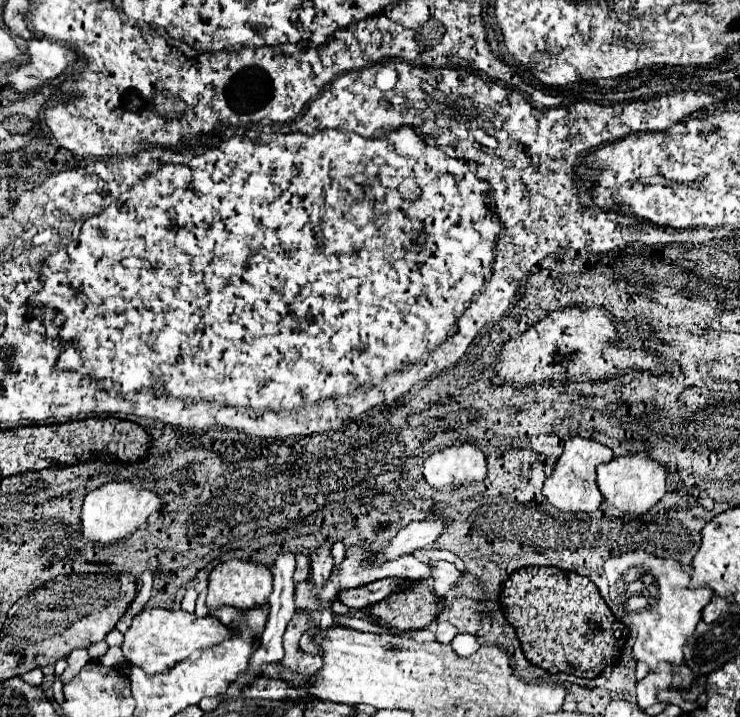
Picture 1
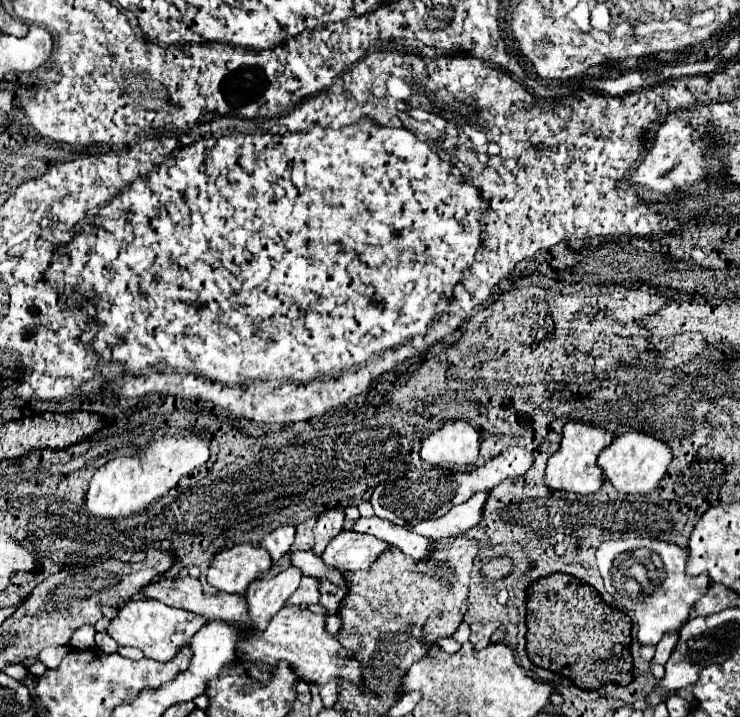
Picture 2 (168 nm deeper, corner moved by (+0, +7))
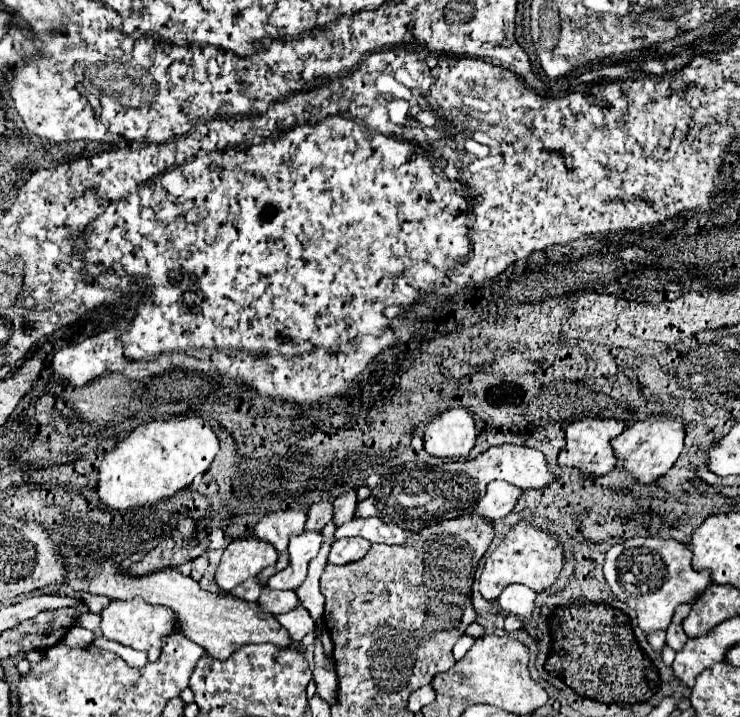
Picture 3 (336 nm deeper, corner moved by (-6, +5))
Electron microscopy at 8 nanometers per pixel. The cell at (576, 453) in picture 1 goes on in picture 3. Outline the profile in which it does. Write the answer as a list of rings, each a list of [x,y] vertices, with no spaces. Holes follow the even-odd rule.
[[[583,418],[577,422],[571,422],[565,428],[567,434],[567,444],[565,448],[559,452],[559,466],[575,466],[579,468],[585,476],[601,476],[607,474],[615,468],[615,456],[613,456],[613,448],[609,444],[611,438],[615,438],[621,430],[625,428],[625,422],[615,420],[615,418]]]

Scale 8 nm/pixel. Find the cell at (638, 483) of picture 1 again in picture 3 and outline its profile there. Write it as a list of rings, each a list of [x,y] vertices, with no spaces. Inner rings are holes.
[[[667,412],[659,416],[649,416],[643,422],[635,422],[627,426],[619,436],[611,440],[617,460],[623,462],[623,468],[631,472],[641,484],[651,484],[659,476],[663,476],[679,458],[685,438],[685,422],[679,416],[671,416]]]

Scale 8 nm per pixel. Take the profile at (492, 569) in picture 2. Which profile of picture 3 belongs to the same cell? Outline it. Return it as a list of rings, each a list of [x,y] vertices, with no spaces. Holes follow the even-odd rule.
[[[519,520],[505,536],[505,540],[495,548],[495,552],[485,562],[485,568],[479,578],[479,590],[483,598],[499,598],[505,586],[509,584],[525,584],[531,590],[545,592],[555,584],[559,572],[563,570],[565,556],[559,538],[547,530],[541,530],[527,520]]]

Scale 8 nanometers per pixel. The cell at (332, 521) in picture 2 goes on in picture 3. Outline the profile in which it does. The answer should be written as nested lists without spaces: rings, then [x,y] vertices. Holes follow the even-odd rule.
[[[349,490],[349,492],[343,492],[335,502],[335,514],[333,514],[333,522],[339,526],[339,524],[345,524],[347,520],[353,518],[353,512],[355,512],[355,506],[357,506],[357,492],[355,490]]]

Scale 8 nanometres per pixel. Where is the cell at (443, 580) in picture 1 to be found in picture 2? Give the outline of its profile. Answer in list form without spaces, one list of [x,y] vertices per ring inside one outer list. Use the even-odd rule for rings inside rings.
[[[359,518],[353,526],[355,532],[365,532],[365,534],[373,534],[379,540],[389,542],[391,546],[397,546],[401,552],[405,552],[407,556],[411,556],[413,560],[421,562],[421,560],[429,560],[431,552],[433,552],[433,542],[429,538],[423,538],[419,534],[409,532],[407,528],[395,526],[387,520],[381,518]]]

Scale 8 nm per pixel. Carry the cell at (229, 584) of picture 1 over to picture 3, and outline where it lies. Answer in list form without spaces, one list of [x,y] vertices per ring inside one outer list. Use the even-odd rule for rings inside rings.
[[[257,536],[233,540],[223,552],[215,580],[221,590],[231,592],[235,586],[257,576],[263,568],[273,566],[275,562],[277,550],[269,542],[257,540]]]

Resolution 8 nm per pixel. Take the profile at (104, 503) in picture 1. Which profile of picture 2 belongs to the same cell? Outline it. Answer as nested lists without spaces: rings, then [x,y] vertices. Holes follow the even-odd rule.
[[[155,438],[155,442],[145,450],[145,458],[115,458],[93,474],[85,494],[85,510],[97,518],[123,518],[139,514],[149,508],[153,500],[175,488],[181,476],[205,464],[207,458],[209,446],[201,438]]]

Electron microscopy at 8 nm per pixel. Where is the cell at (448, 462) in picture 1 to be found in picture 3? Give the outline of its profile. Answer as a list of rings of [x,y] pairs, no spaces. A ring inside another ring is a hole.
[[[465,408],[443,410],[425,428],[425,450],[435,458],[465,460],[475,446],[475,422]]]

